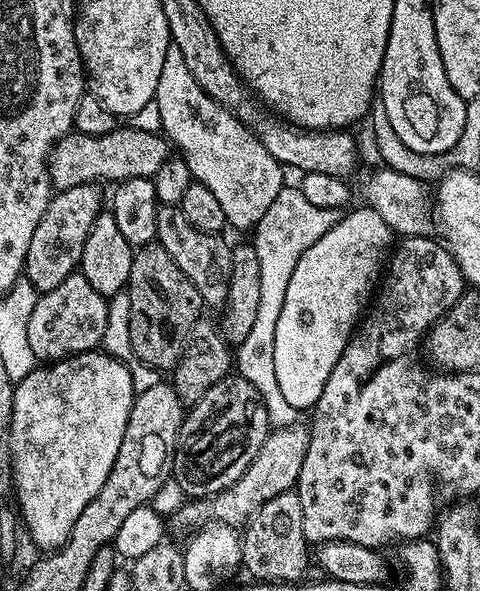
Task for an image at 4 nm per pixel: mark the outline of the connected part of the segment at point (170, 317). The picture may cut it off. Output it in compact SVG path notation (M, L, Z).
M155 241L133 253L126 291L130 298L130 344L137 359L159 372L175 370L184 354L190 328L194 328L202 316L198 288L194 288L182 268L170 260L170 252Z

